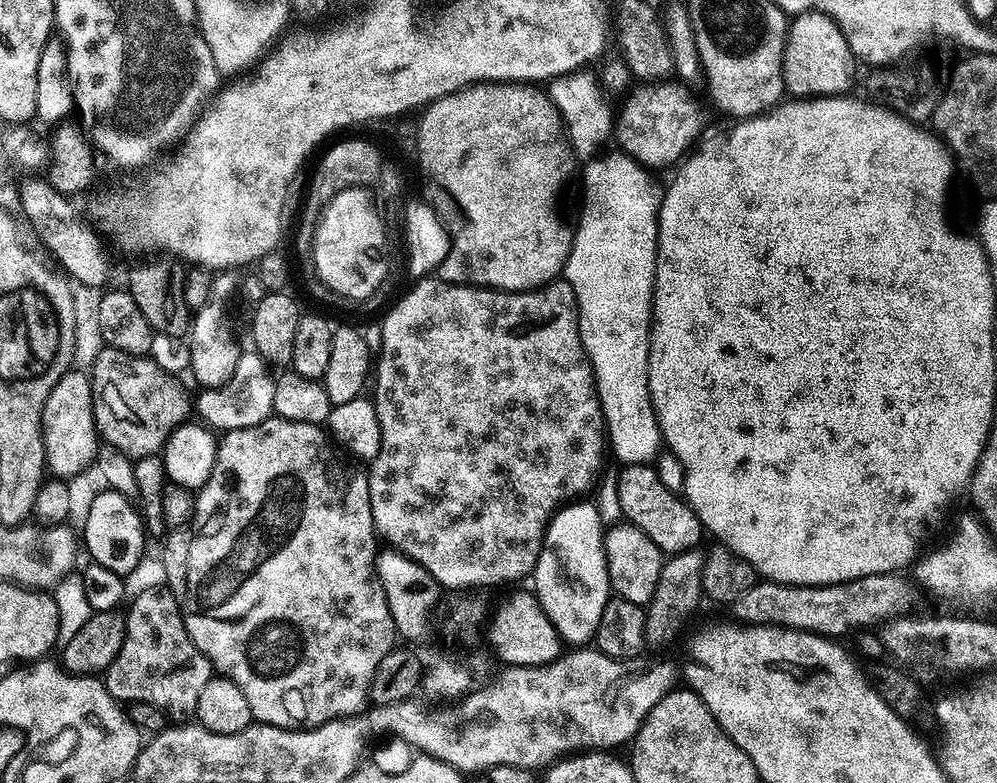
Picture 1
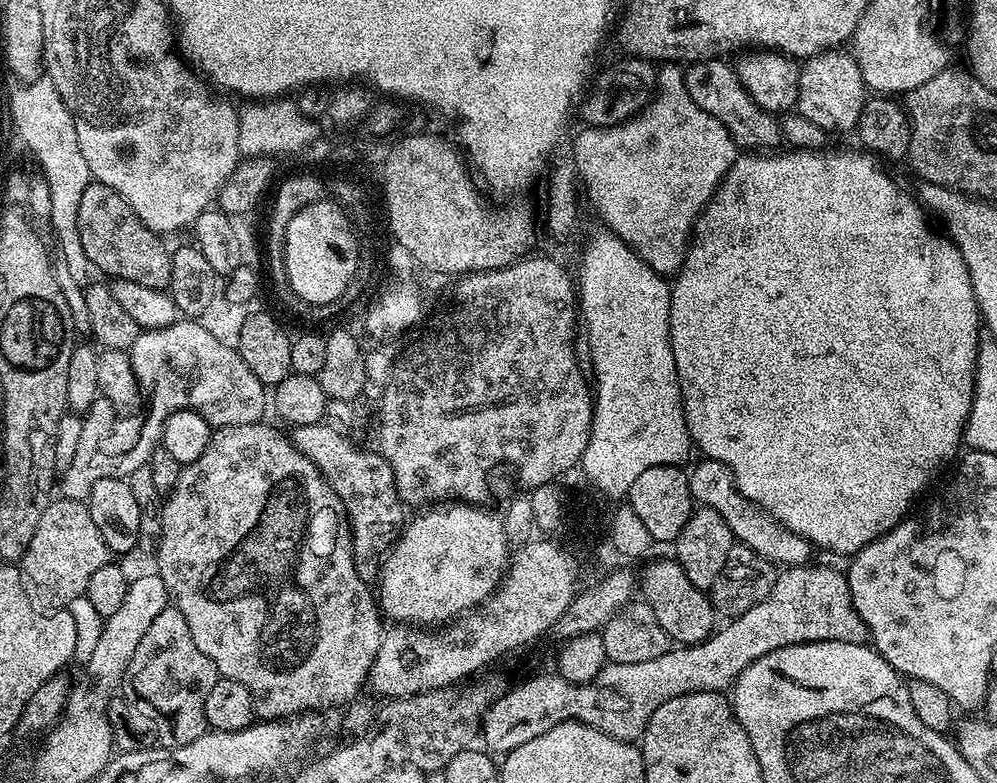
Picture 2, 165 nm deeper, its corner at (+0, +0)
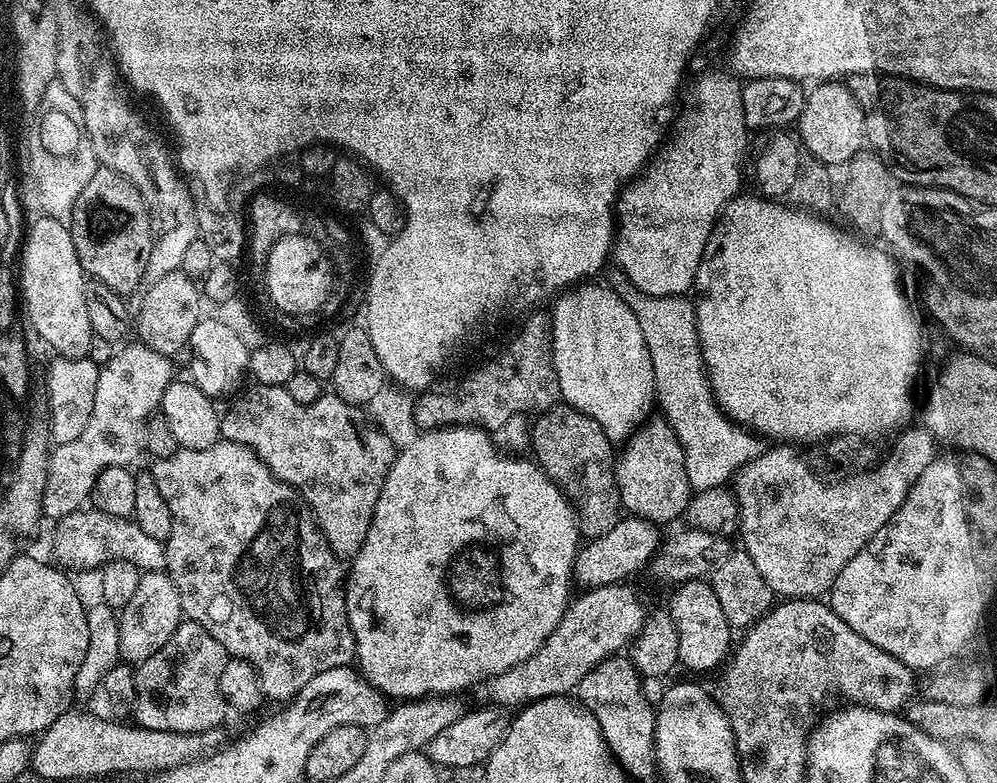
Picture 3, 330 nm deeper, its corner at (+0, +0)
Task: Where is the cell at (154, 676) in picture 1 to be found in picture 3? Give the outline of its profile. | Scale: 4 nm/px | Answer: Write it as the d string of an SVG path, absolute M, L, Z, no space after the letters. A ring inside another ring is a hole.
M185 619L170 634L170 642L150 658L141 660L136 673L135 723L150 730L205 732L225 722L226 705L222 698L222 670L230 659L228 652L202 626Z

